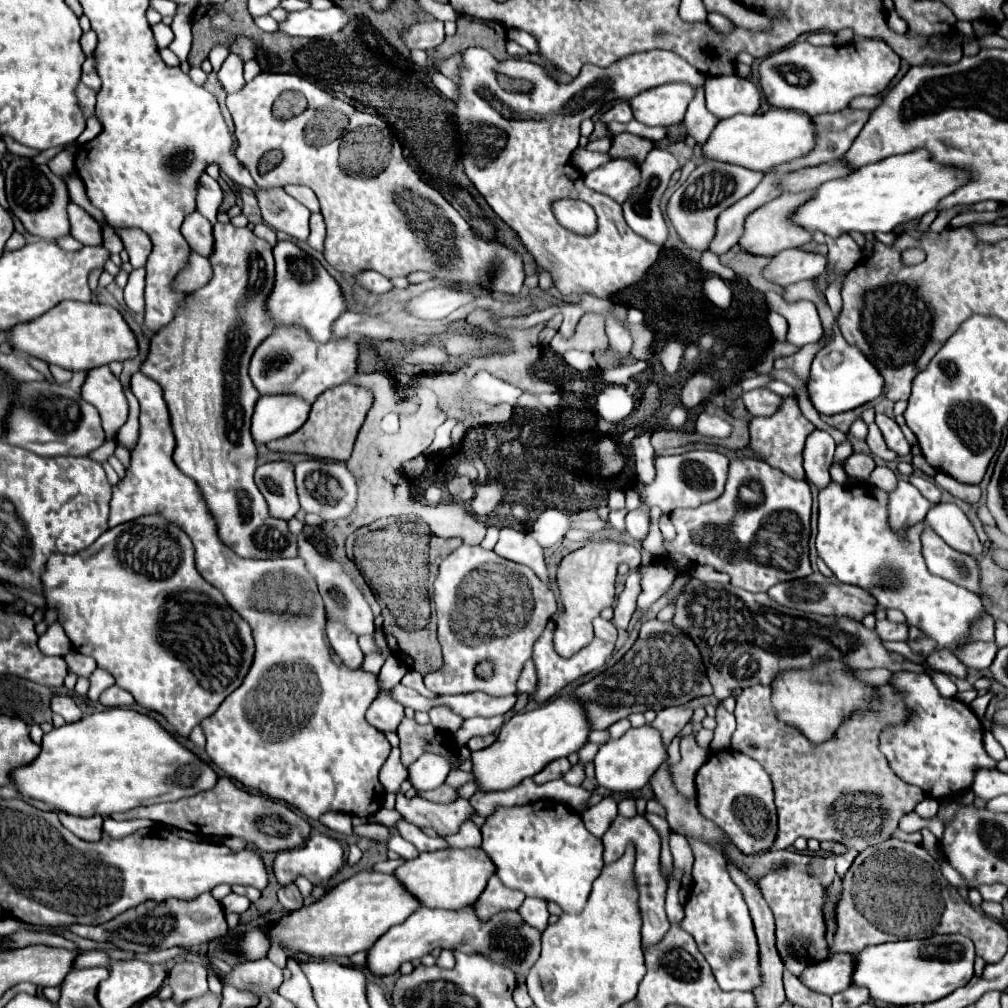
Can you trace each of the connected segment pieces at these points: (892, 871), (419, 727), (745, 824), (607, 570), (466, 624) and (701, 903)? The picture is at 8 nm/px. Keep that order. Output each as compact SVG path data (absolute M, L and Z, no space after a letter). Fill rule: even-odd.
M891 838L859 854L843 878L843 894L837 906L837 934L829 952L861 952L867 946L929 938L933 934L971 936L977 956L985 962L999 962L1007 952L1007 930L967 904L921 846ZM869 912L873 912L873 920Z
M405 718L397 734L401 738L401 762L409 768L421 754L433 752L451 758L453 756L453 736L449 732L437 730L433 724L417 724L411 718Z
M723 750L711 752L707 764L695 776L697 810L715 822L743 854L759 854L773 846L777 838L777 808L773 804L773 784L767 772L749 756Z
M605 540L591 542L571 554L567 554L557 570L557 586L563 602L561 614L555 618L553 646L561 658L571 658L585 644L593 640L593 620L605 606L615 602L615 580L619 564L629 564L635 558L635 548L623 542Z
M459 546L451 552L439 566L439 576L435 580L435 610L439 618L439 642L443 646L443 666L435 672L425 674L425 686L437 694L469 694L485 692L489 696L509 696L517 692L517 680L523 664L533 654L533 644L545 630L551 614L557 612L557 602L553 592L537 574L517 562L497 556L493 550L483 550L481 546ZM479 660L495 662L495 676L481 680L475 676L473 668Z
M693 836L685 838L695 854L695 866L691 896L689 904L685 904L685 920L681 926L697 940L701 954L723 990L753 990L759 986L759 948L755 944L753 922L743 894L731 880L725 856L721 856L717 848Z

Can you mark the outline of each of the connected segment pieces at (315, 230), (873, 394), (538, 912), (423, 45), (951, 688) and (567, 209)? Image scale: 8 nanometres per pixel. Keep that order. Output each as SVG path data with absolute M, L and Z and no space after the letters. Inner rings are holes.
M311 214L311 236L307 238L307 242L315 248L315 250L323 250L323 240L325 240L325 222L321 214Z
M833 282L828 284L825 290L826 301L835 318L833 338L813 358L811 374L809 374L809 382L807 382L809 398L815 406L815 410L821 414L829 414L829 416L853 410L853 408L863 406L867 402L873 402L875 398L879 398L883 394L883 386L885 386L885 380L879 374L879 370L865 358L865 354L857 346L849 346L845 342L845 338L838 328L837 318L842 308L841 288L840 282Z
M525 898L525 902L519 908L523 920L527 920L527 924L531 924L533 928L539 928L539 932L543 932L547 928L547 920L549 920L549 912L547 912L547 902L543 898Z
M433 20L433 22L423 22L423 24L413 24L405 32L401 32L401 38L409 50L431 50L437 48L445 34L443 34L443 22Z
M933 670L933 672L931 672L931 678L933 678L935 686L939 688L941 696L945 696L945 698L955 698L955 694L957 694L957 686L955 686L943 672Z
M559 200L553 204L553 212L557 220L575 234L593 234L597 230L595 210L583 200ZM583 220L589 222L589 228L581 226Z

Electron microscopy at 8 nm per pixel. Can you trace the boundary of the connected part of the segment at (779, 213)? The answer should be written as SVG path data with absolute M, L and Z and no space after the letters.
M785 192L779 198L771 200L769 204L757 208L747 220L745 220L745 234L739 240L739 246L747 252L755 252L757 256L775 256L785 248L799 248L799 246L781 246L781 244L807 244L813 234L805 228L799 228L799 224L793 220L795 210L805 204L813 194L811 192Z

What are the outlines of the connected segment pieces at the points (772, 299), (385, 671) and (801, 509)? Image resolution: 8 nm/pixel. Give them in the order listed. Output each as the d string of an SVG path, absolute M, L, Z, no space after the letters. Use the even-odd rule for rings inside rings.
M767 292L765 296L769 309L785 316L789 324L789 330L787 330L789 344L803 348L805 344L817 342L823 336L823 326L821 326L821 320L813 302L799 300L799 302L789 304L775 292Z
M389 656L389 658L385 660L381 672L379 672L379 684L381 684L383 688L391 688L391 686L395 686L395 684L401 680L401 676L407 674L407 670L409 670L409 668L405 666L401 660L395 656Z
M731 458L731 466L729 466L729 482L727 488L723 492L723 496L711 504L703 504L695 510L675 510L671 512L671 522L677 530L677 538L673 542L665 542L667 552L679 552L691 558L693 564L709 564L713 568L717 568L719 572L725 572L731 576L731 584L745 588L749 592L767 592L771 586L779 584L779 582L787 582L787 580L795 580L795 578L805 578L809 576L811 564L809 564L809 536L811 536L811 528L809 528L809 518L811 518L811 486L807 480L795 480L791 476L787 476L783 470L767 464L765 460L759 458ZM743 486L751 486L751 490L759 492L759 500L757 504L747 504L739 500L739 490ZM707 526L711 528L721 528L727 532L733 532L733 536L737 538L739 550L731 560L723 560L719 556L711 556L711 546L703 546L697 544L693 540L695 534L699 534L701 530L705 530Z

